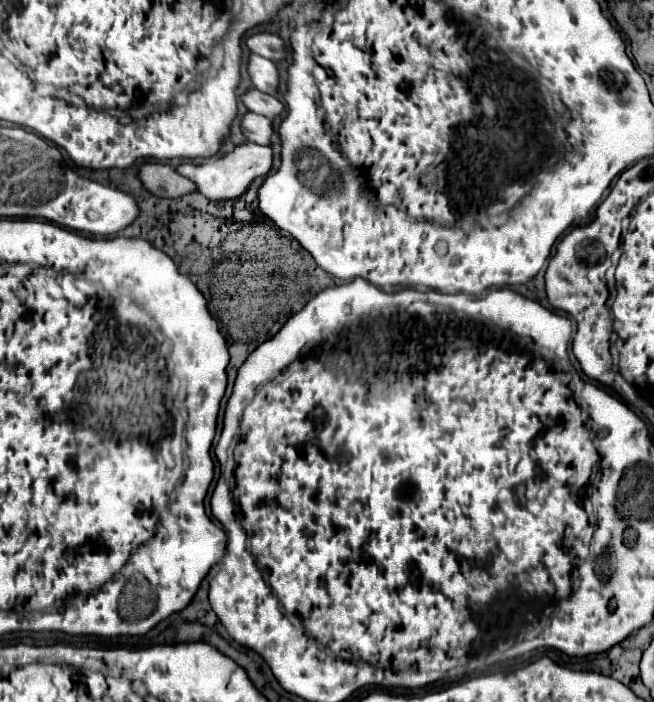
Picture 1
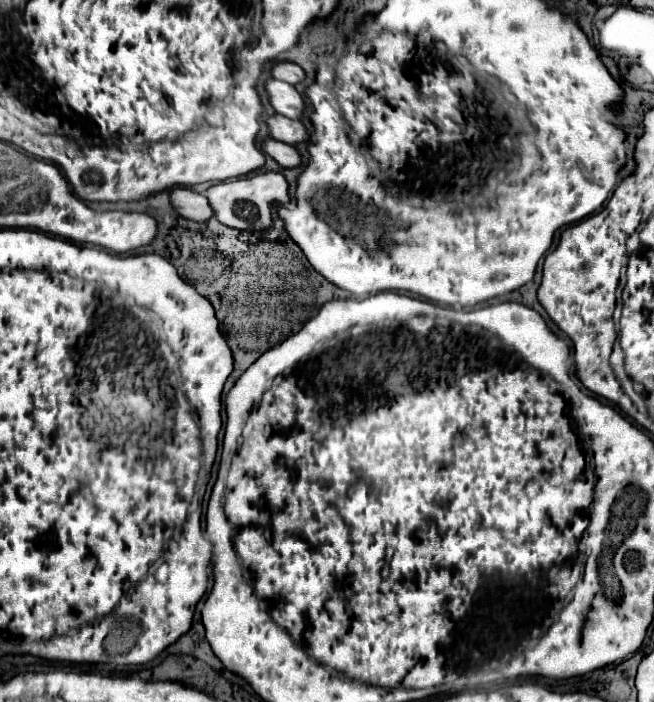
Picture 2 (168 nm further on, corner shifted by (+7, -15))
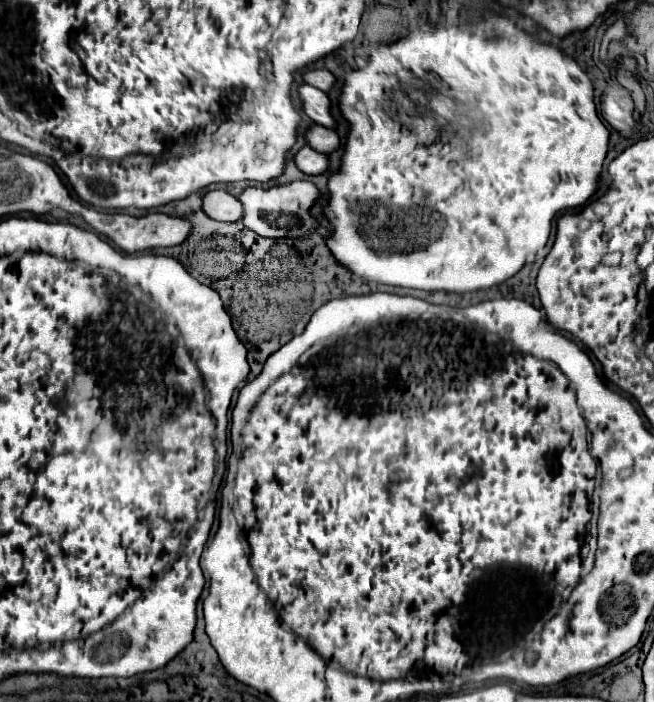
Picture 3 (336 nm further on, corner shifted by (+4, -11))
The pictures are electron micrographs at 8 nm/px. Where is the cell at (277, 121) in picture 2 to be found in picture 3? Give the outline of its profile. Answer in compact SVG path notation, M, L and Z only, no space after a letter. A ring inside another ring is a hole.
M313 124L307 128L305 132L305 140L309 146L313 146L317 152L333 152L337 146L339 146L339 136L325 128L325 126L319 126L319 124Z

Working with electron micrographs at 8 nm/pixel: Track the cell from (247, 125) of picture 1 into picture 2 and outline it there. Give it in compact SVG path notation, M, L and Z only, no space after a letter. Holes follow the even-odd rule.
M266 140L264 144L262 144L262 148L264 148L264 152L268 154L268 156L272 156L282 168L296 168L300 162L302 162L302 156L300 156L300 152L294 148L294 146L290 146L290 144L284 144L284 142L278 142L278 140Z

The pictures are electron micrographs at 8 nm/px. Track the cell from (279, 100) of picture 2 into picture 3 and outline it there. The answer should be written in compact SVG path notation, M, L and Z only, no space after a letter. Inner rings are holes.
M301 84L299 86L299 100L301 100L303 112L307 118L311 118L313 122L327 126L327 128L331 128L335 124L335 120L331 116L331 102L323 90L313 88L309 84Z

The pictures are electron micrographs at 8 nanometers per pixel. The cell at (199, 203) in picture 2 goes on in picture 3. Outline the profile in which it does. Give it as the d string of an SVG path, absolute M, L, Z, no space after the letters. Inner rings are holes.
M223 190L205 192L201 212L213 220L223 220L223 222L237 222L243 216L241 202Z

